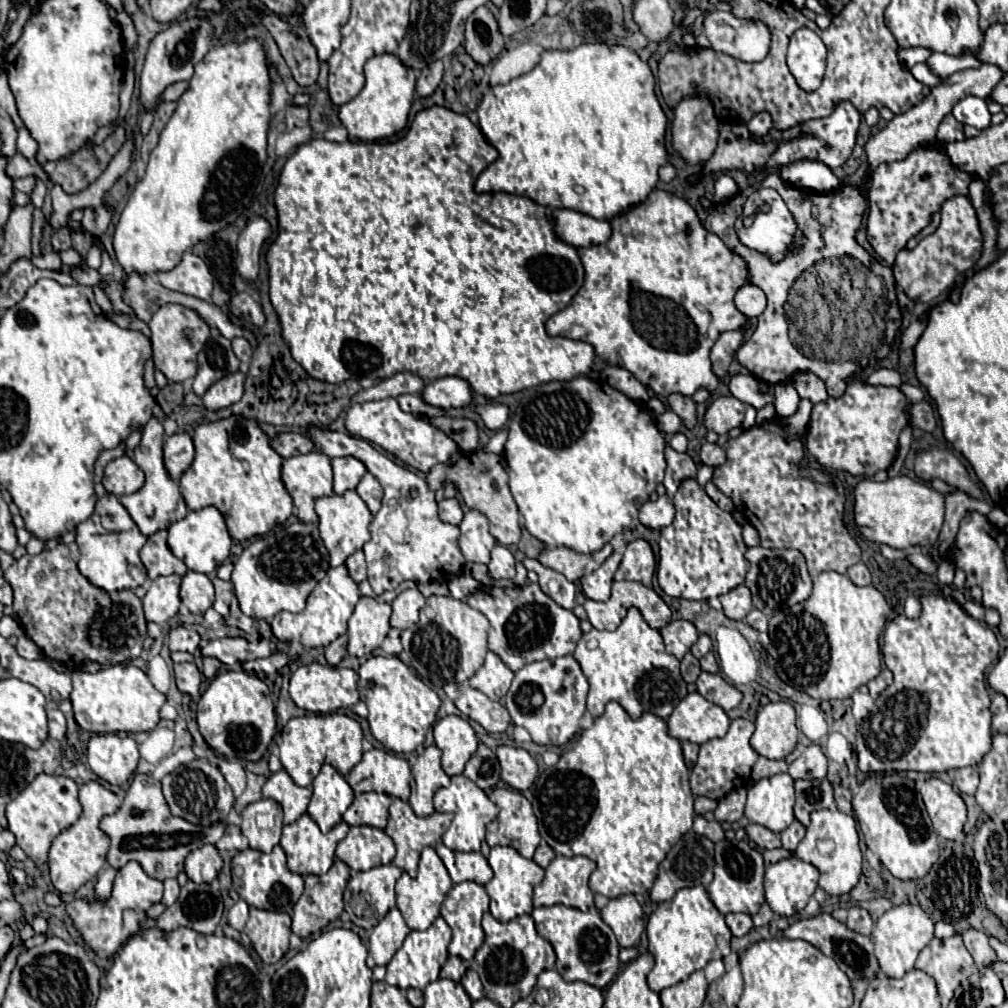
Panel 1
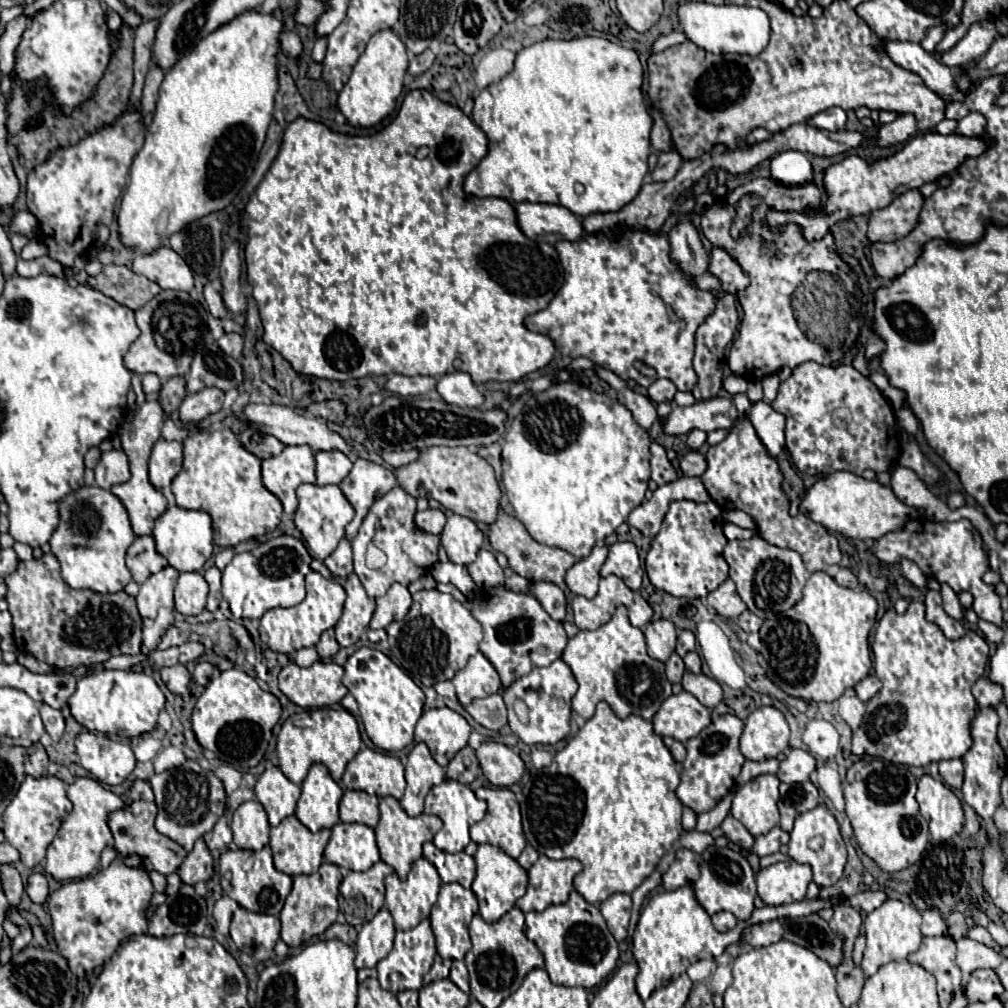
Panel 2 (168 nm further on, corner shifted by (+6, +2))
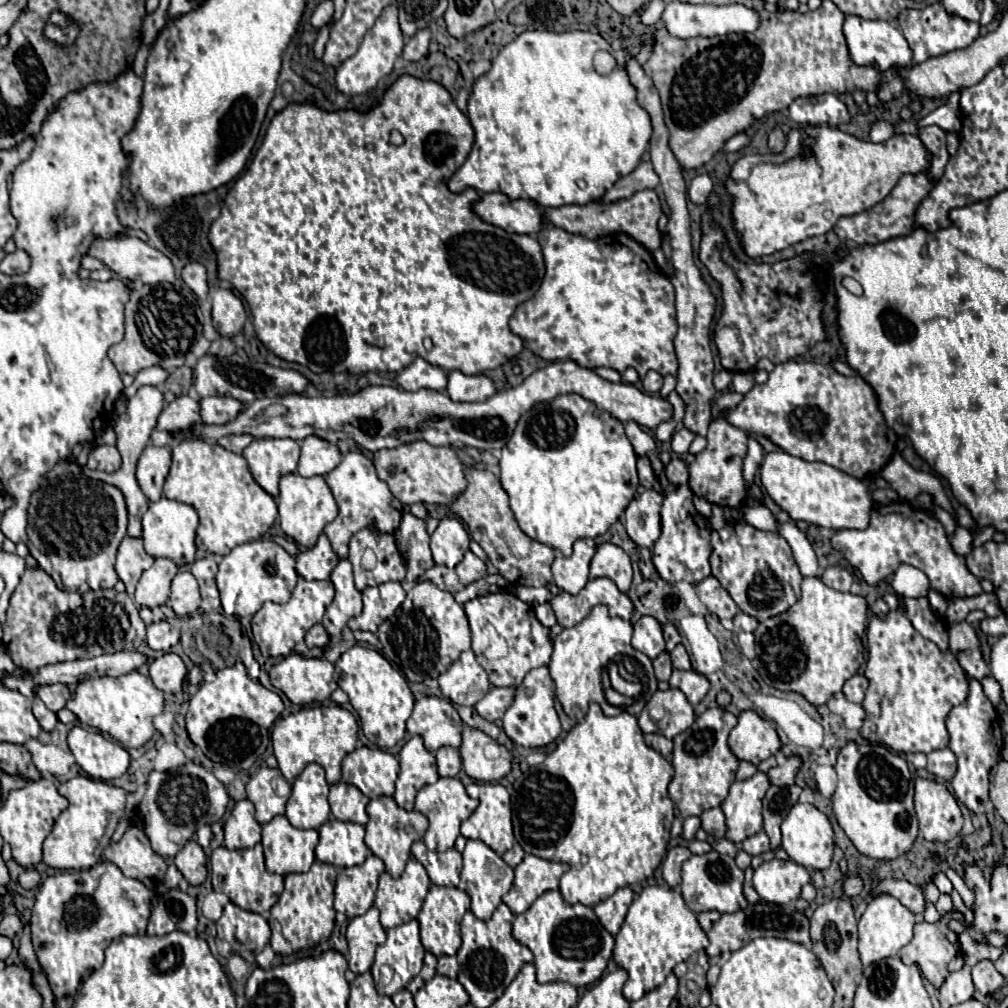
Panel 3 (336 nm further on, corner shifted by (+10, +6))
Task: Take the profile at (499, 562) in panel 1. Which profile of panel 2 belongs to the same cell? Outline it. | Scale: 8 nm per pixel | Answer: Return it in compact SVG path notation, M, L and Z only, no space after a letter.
M480 549L474 563L468 565L468 573L478 587L502 587L504 571L498 565L496 557L488 549Z

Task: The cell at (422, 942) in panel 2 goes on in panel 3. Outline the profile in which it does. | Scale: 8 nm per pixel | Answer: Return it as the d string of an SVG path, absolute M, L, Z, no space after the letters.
M416 919L404 925L386 929L386 941L376 949L376 959L372 965L372 977L376 983L376 991L380 995L394 995L396 991L402 991L412 981L412 977L420 973L422 959L424 959L424 947L420 943Z

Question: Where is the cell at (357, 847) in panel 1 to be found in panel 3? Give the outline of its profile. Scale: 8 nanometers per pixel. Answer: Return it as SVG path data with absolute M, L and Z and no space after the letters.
M330 819L320 829L320 841L316 845L316 859L334 867L354 867L364 863L368 847L364 843L364 827L358 823L346 823Z

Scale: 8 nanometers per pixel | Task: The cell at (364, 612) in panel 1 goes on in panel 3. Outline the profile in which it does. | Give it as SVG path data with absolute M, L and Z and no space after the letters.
M348 559L338 561L338 565L330 575L330 581L334 585L336 595L334 595L334 601L326 607L322 625L328 631L328 635L334 637L342 633L350 617L360 615L362 599L360 599L360 591L354 587L352 563Z

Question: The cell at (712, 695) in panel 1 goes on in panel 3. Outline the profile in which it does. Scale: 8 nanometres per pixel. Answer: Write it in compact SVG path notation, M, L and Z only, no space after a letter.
M674 669L668 683L670 683L672 689L680 689L686 695L686 699L692 703L692 707L698 705L710 689L708 679L700 673L696 673L696 671L678 671L678 669Z

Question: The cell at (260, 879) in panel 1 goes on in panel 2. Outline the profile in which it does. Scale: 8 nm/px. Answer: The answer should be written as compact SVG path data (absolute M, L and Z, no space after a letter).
M269 845L260 851L244 851L244 849L226 851L220 857L220 877L222 877L224 893L236 899L244 909L256 913L260 913L262 907L262 913L278 915L282 911L286 897L292 891L292 877L274 867Z

